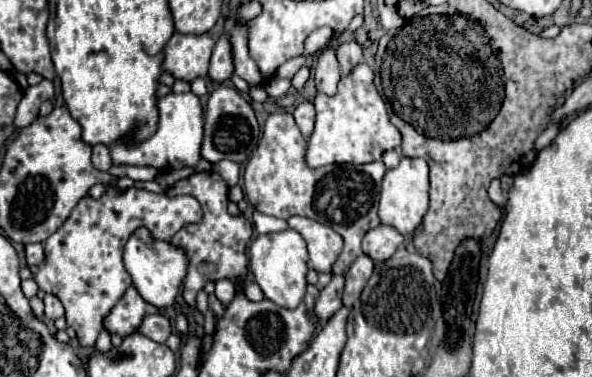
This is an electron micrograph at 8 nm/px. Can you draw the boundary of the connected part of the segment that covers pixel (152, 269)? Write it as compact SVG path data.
M137 229L125 245L123 261L125 261L125 267L131 275L131 279L133 279L135 289L139 291L139 295L147 303L155 305L157 309L165 309L165 307L171 307L175 303L179 285L187 273L187 257L181 249L173 247L171 243L151 239L147 229Z

